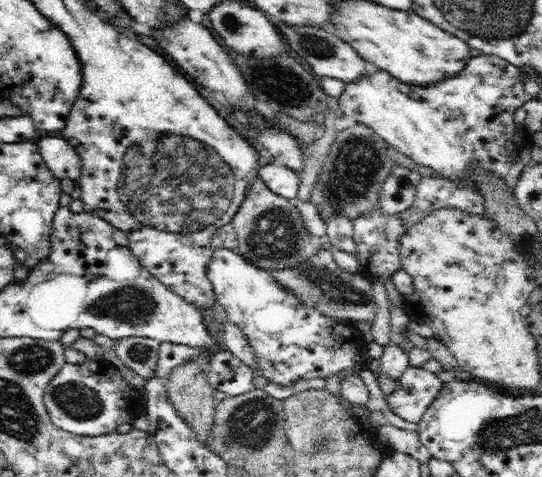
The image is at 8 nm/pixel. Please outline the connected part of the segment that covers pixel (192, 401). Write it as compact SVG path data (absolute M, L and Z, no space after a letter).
M187 360L170 370L167 376L166 391L176 413L193 429L199 442L206 445L215 417L216 404L213 401L215 389L207 382L206 373L196 363L196 360Z

